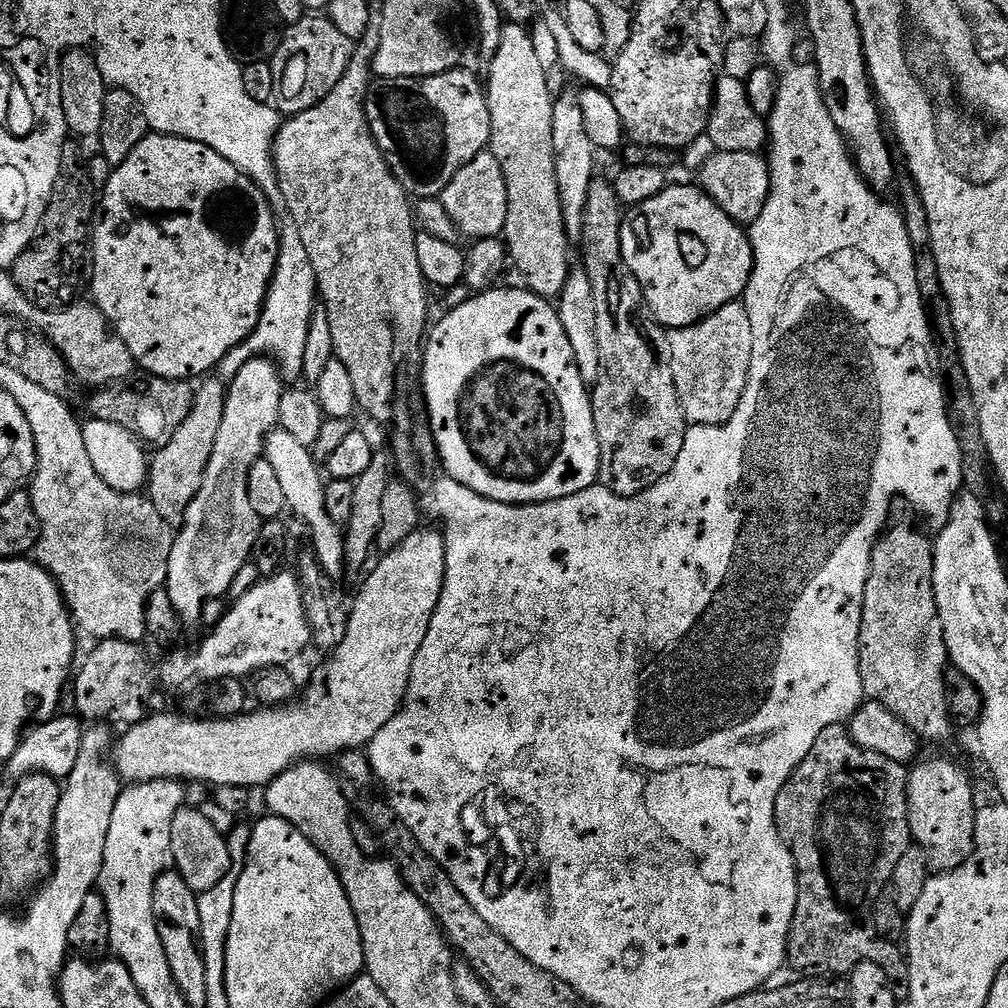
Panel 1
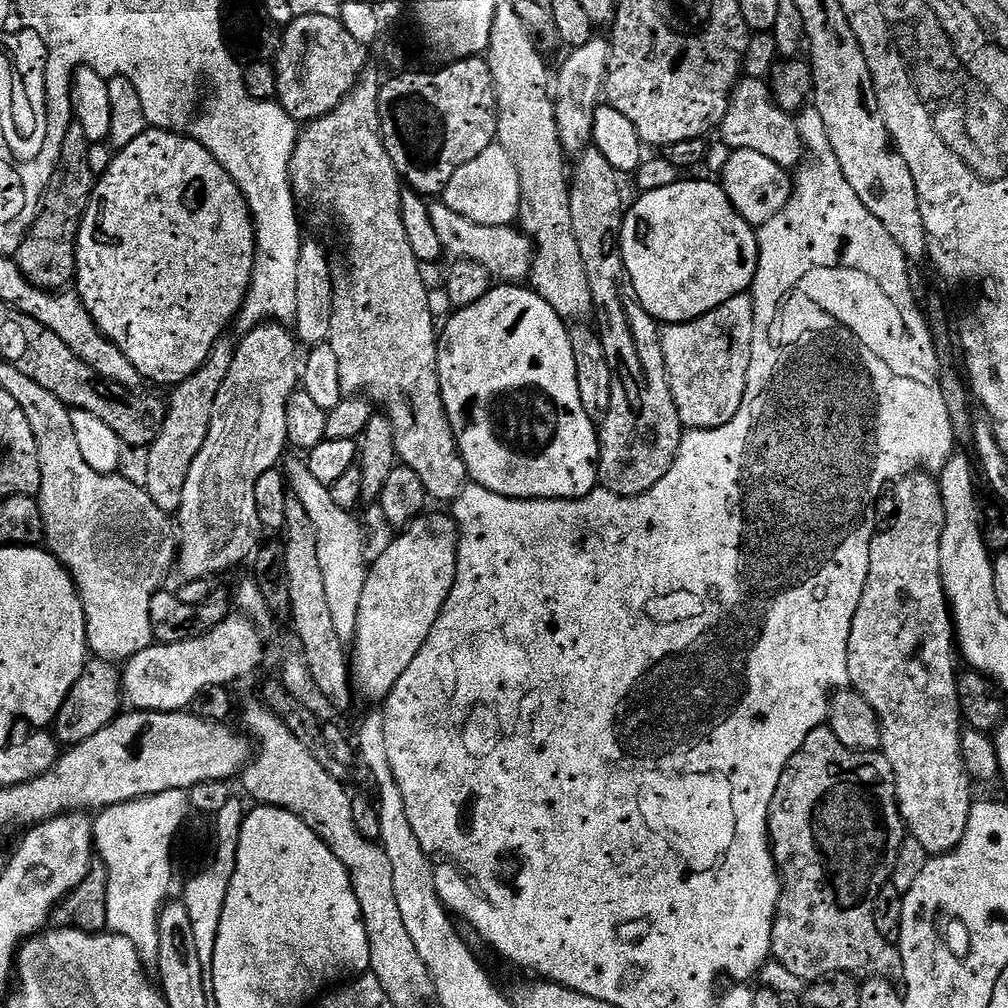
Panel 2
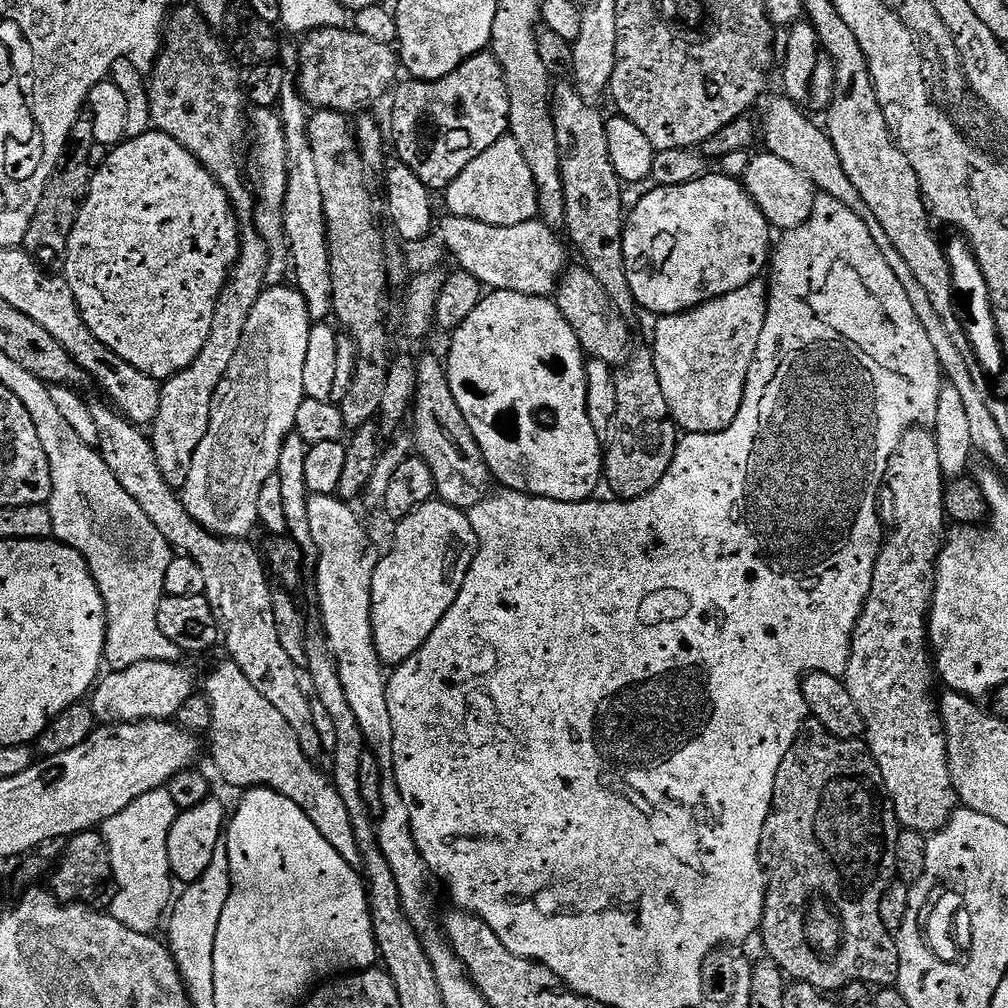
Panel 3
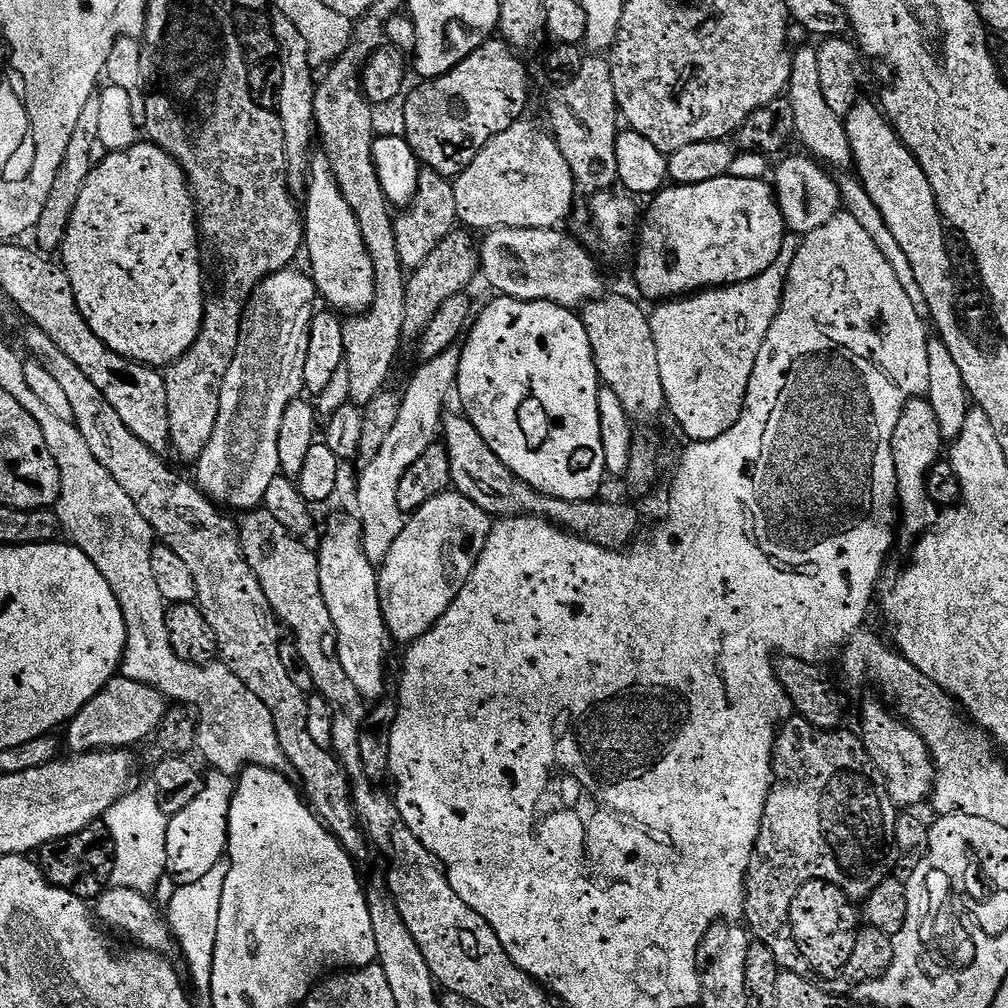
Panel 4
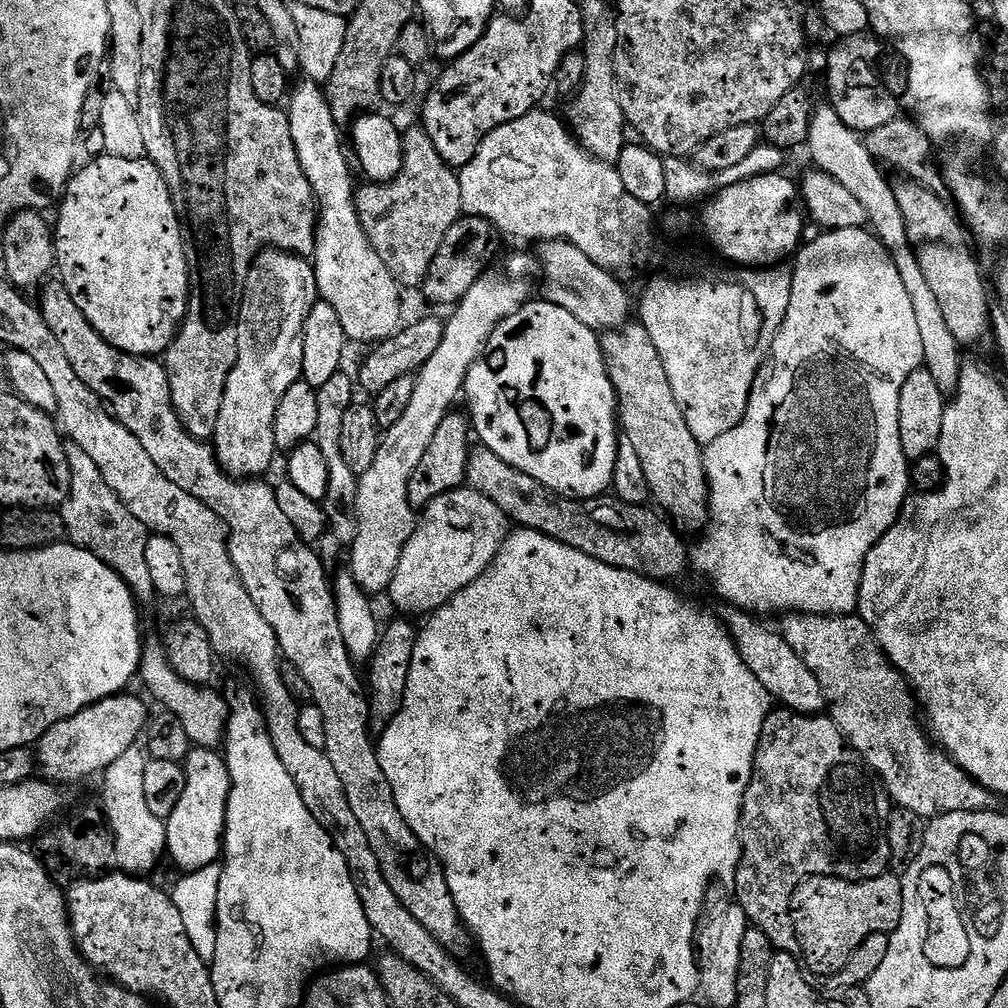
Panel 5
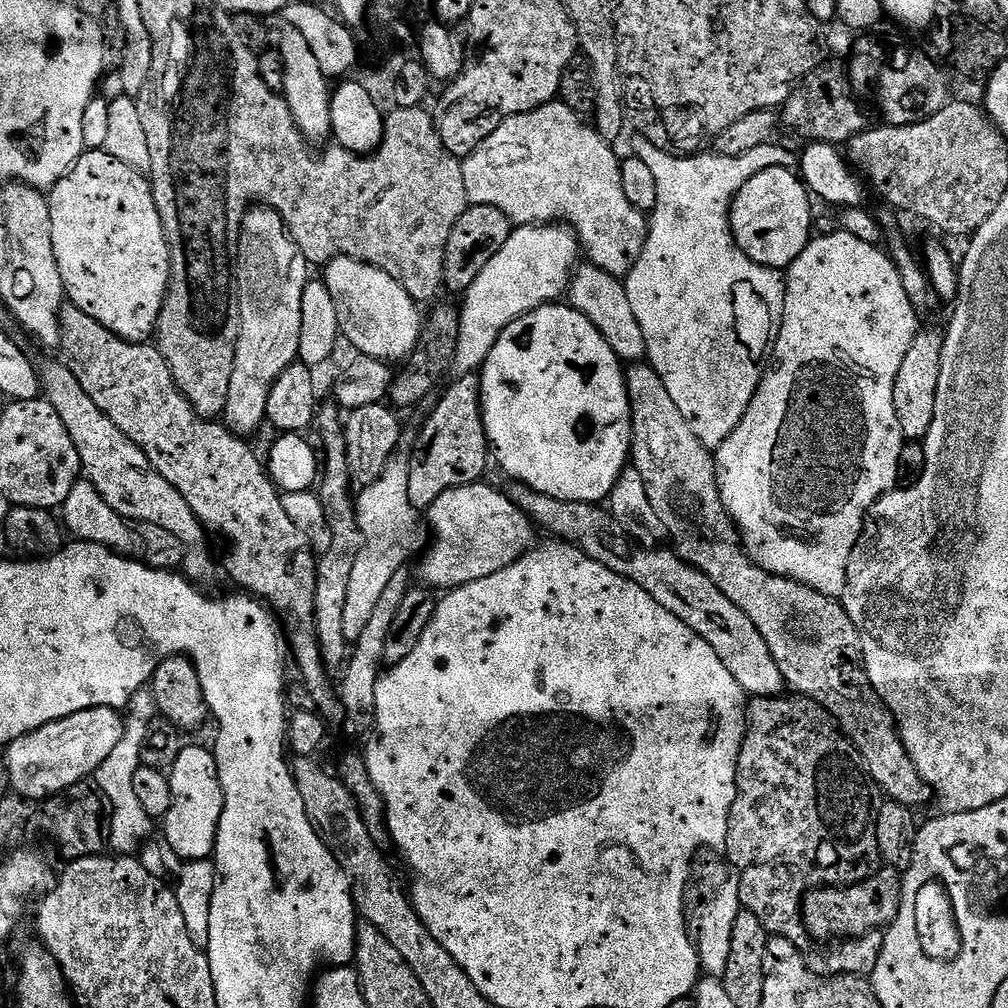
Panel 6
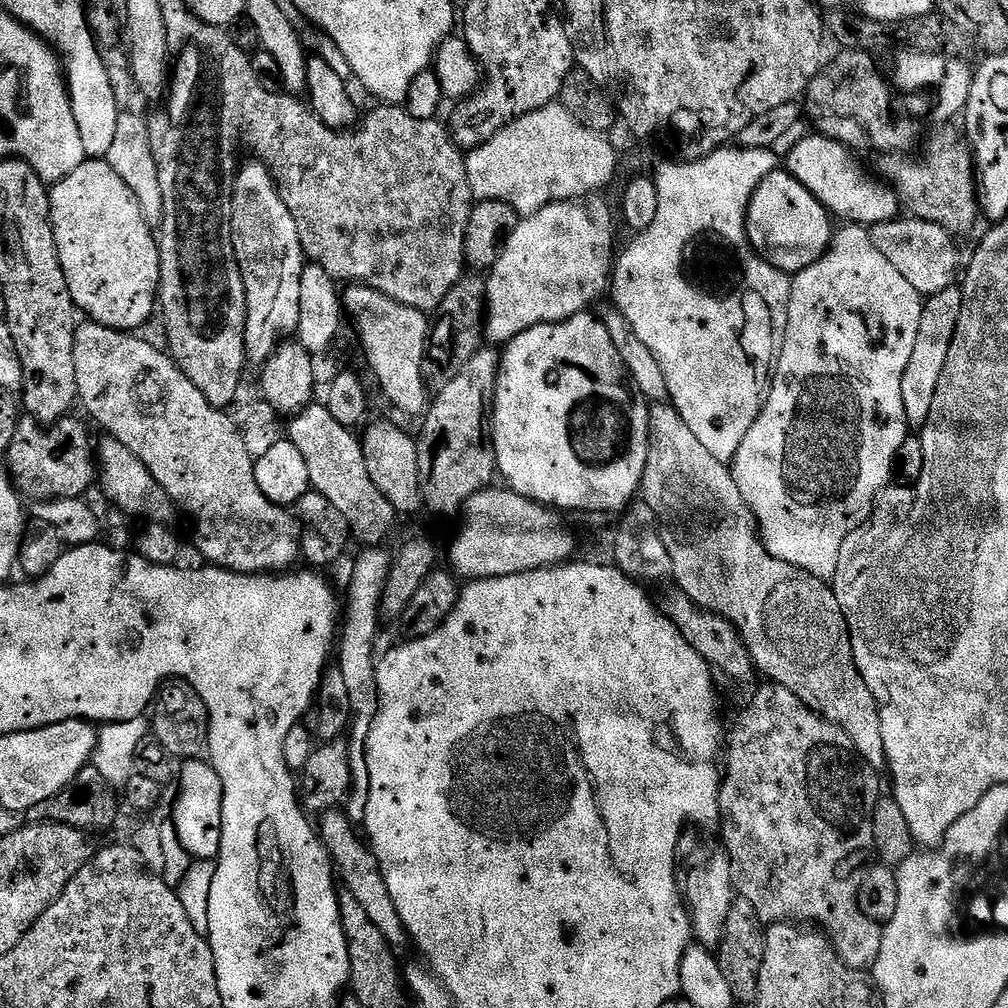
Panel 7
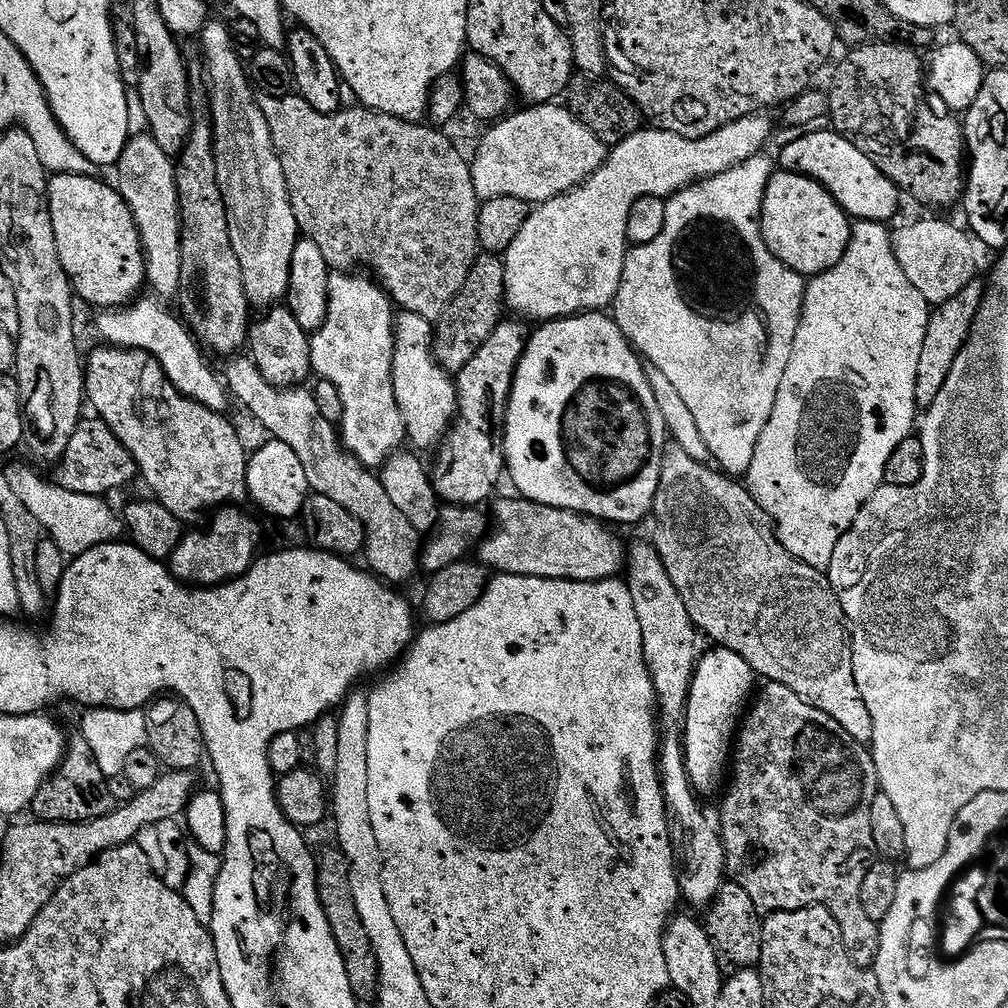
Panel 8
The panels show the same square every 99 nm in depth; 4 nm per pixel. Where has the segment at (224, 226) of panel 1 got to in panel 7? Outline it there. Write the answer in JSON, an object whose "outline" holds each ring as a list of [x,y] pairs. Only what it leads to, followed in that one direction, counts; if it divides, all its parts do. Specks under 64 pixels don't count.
{"outline":[[[85,159],[78,170],[66,178],[55,181],[50,188],[50,210],[54,242],[62,270],[66,274],[66,286],[72,302],[89,321],[120,332],[140,330],[140,327],[158,308],[160,291],[160,245],[154,235],[153,225],[146,222],[134,190],[114,174],[107,159]]]}

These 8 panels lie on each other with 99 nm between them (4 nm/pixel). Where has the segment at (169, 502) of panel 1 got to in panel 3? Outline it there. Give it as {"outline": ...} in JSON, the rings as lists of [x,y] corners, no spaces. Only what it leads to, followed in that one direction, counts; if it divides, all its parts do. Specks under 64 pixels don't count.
{"outline":[[[258,231],[243,233],[240,256],[237,257],[228,281],[224,283],[224,289],[215,302],[216,313],[213,316],[211,313],[210,331],[204,337],[202,354],[194,358],[189,368],[175,372],[169,380],[163,381],[158,414],[150,425],[150,439],[158,458],[158,470],[162,470],[162,478],[166,478],[171,488],[183,490],[186,478],[190,478],[194,450],[198,450],[202,438],[206,438],[208,433],[216,391],[226,370],[230,370],[230,362],[234,362],[234,354],[238,354],[238,346],[246,330],[246,318],[266,287],[264,279],[268,276],[268,248],[269,241]]]}

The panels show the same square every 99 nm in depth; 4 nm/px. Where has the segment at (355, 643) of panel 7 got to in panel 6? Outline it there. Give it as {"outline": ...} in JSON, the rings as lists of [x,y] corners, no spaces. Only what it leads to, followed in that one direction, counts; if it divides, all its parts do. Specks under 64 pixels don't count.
{"outline":[[[393,459],[384,474],[373,484],[367,485],[361,491],[364,493],[359,493],[356,499],[358,526],[364,535],[364,545],[358,554],[358,562],[354,562],[354,571],[350,574],[346,614],[342,617],[342,630],[349,642],[359,639],[362,630],[370,622],[390,578],[394,578],[394,574],[398,574],[398,570],[409,563],[407,560],[415,561],[425,551],[430,540],[430,528],[421,509],[410,502],[409,461],[400,459]]]}

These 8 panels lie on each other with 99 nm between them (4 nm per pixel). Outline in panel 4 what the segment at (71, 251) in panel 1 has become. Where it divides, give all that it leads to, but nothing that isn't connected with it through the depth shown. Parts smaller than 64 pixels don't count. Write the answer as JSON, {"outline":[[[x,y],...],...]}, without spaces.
{"outline":[[[99,89],[90,92],[86,98],[82,111],[78,114],[77,125],[70,138],[70,146],[66,146],[66,154],[62,158],[62,166],[54,178],[54,186],[50,186],[50,195],[46,198],[46,206],[42,206],[42,218],[38,218],[34,229],[36,236],[35,247],[41,253],[52,254],[64,243],[64,235],[70,226],[70,218],[74,214],[74,206],[78,206],[78,194],[82,194],[82,186],[86,178],[92,173],[93,165],[90,162],[90,149],[92,145],[99,143],[99,110],[102,103]]]}

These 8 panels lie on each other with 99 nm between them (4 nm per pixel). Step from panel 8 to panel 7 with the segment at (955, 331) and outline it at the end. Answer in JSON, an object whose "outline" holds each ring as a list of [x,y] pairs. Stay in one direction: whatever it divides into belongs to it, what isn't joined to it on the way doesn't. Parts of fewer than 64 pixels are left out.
{"outline":[[[956,286],[924,300],[922,322],[918,326],[918,342],[914,342],[914,354],[910,354],[910,363],[906,366],[906,374],[902,376],[902,406],[906,410],[909,429],[919,430],[928,421],[930,406],[934,406],[934,390],[938,390],[938,378],[942,378],[946,354],[950,354],[950,342],[962,314],[963,301],[964,293]]]}

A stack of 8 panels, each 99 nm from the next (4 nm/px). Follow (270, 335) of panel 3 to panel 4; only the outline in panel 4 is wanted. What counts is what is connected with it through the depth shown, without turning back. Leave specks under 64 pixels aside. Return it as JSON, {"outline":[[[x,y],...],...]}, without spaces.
{"outline":[[[292,271],[276,272],[252,291],[248,305],[244,307],[238,350],[222,382],[214,438],[210,438],[206,450],[194,464],[195,483],[209,500],[220,506],[229,504],[232,508],[240,508],[239,510],[261,507],[270,482],[274,482],[274,478],[281,475],[278,462],[278,430],[282,430],[286,406],[305,391],[306,350],[310,346],[310,326],[314,315],[312,303],[318,300],[316,284],[311,275],[304,273],[303,276],[300,272]]]}

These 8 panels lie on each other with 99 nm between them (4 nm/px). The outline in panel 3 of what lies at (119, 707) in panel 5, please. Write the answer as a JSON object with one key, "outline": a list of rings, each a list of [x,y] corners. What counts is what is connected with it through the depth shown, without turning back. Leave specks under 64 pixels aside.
{"outline":[[[147,660],[121,672],[109,671],[108,677],[105,675],[91,693],[92,715],[104,726],[117,722],[133,724],[135,720],[171,721],[182,702],[186,702],[186,698],[194,694],[192,676],[186,669],[179,668],[180,666],[170,660]]]}

